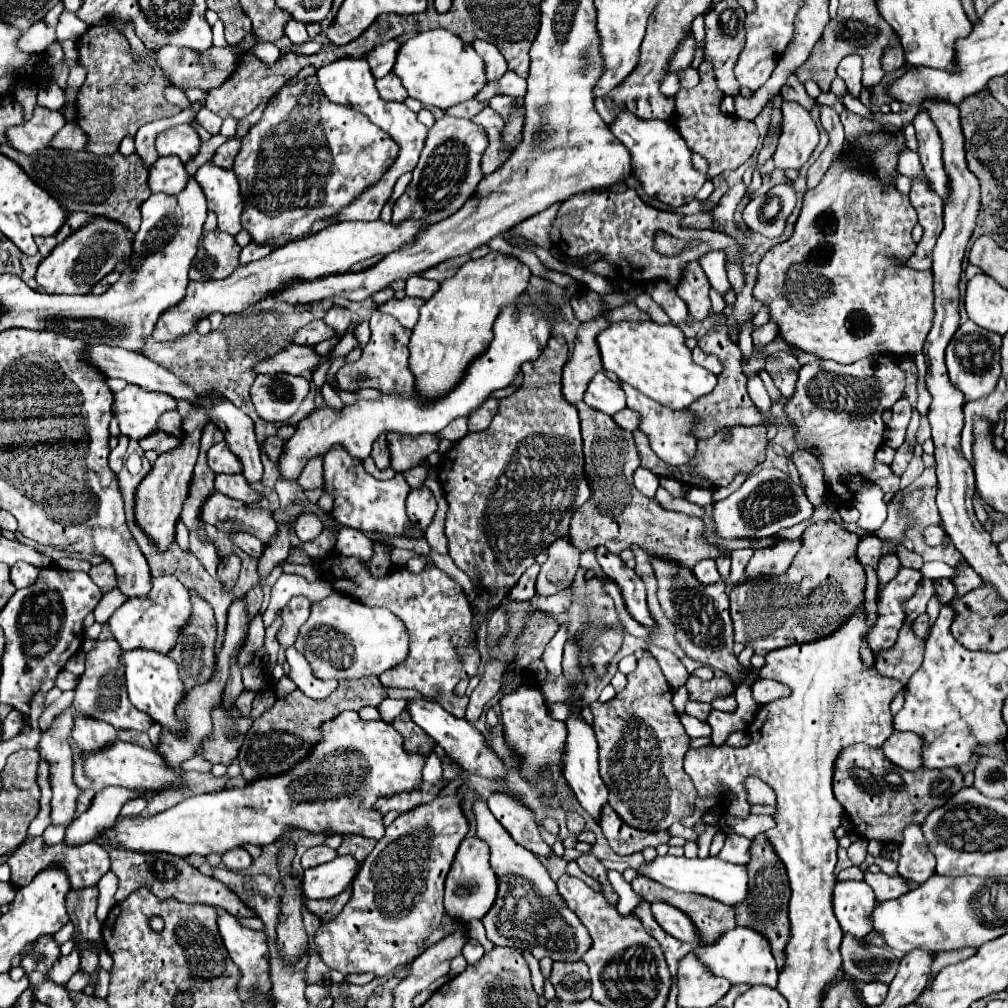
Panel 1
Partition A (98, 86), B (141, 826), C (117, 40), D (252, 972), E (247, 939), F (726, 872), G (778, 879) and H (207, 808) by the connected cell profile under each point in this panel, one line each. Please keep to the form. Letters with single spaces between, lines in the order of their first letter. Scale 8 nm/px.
A C
B H
D E
F
G

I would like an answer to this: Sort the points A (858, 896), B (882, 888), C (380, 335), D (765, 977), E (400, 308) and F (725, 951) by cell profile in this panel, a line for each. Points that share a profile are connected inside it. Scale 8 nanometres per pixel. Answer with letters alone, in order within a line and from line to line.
A
B
C
D F
E

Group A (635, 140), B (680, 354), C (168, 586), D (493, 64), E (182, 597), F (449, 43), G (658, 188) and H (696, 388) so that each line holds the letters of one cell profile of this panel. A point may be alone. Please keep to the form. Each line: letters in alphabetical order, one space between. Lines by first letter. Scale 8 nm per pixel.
A G
B H
C E
D
F

